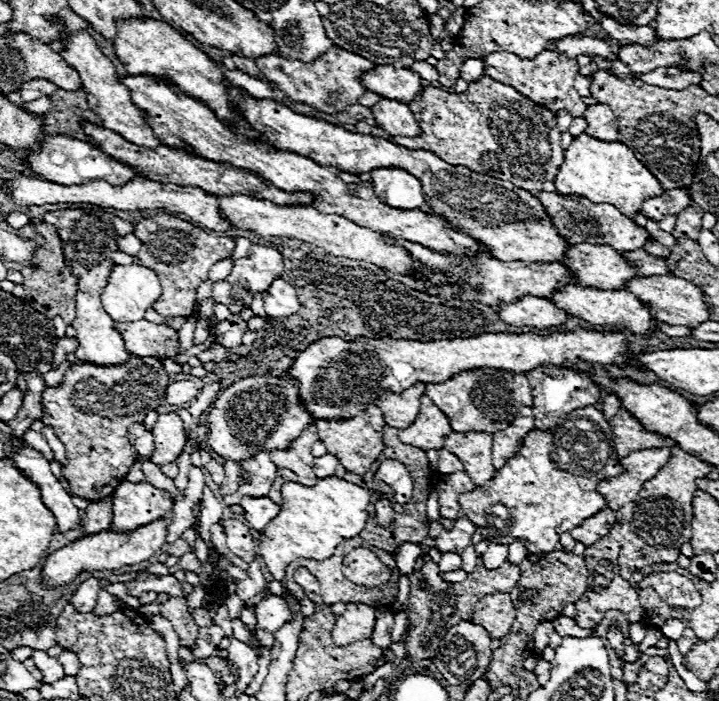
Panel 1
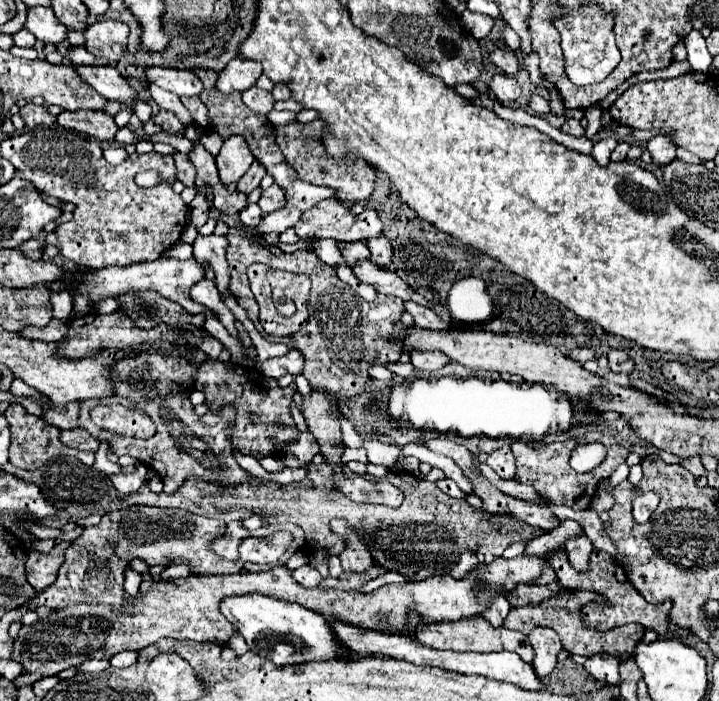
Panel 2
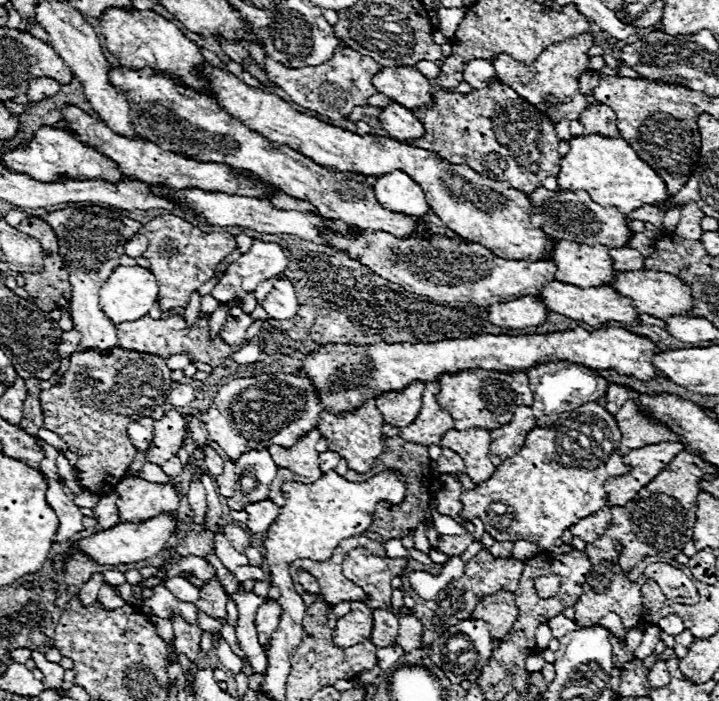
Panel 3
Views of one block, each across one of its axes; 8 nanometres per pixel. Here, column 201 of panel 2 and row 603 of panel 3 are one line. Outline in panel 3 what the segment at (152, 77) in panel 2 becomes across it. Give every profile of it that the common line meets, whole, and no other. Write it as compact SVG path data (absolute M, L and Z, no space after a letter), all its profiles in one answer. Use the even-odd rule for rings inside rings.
M92 574L90 580L82 584L82 588L78 592L78 598L80 598L82 606L90 606L90 604L94 604L98 600L98 590L100 590L102 584L104 584L102 574Z

